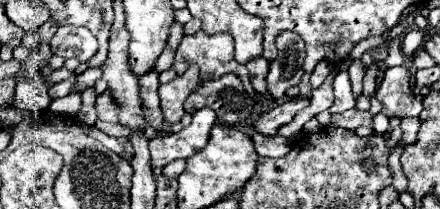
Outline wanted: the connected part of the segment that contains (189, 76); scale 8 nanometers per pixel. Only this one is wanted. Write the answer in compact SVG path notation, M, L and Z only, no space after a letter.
M192 64L184 74L176 76L168 84L160 84L160 108L168 122L180 122L184 114L184 100L198 86L198 66Z

